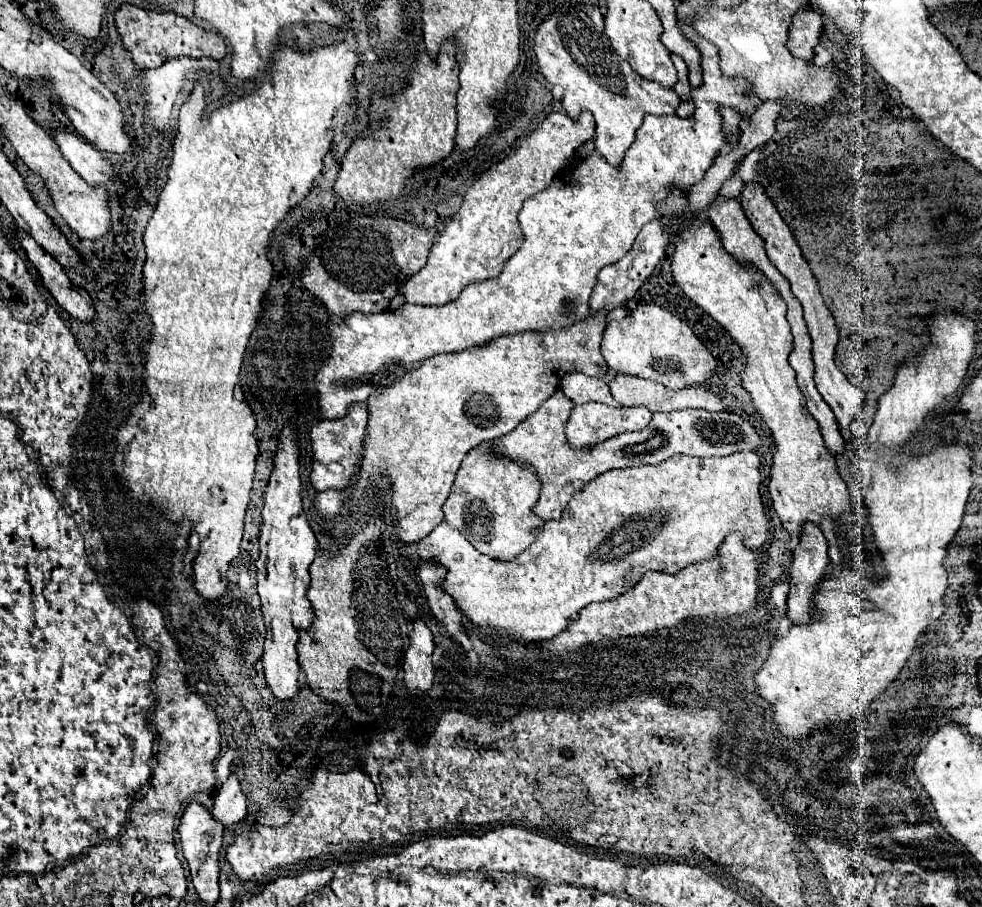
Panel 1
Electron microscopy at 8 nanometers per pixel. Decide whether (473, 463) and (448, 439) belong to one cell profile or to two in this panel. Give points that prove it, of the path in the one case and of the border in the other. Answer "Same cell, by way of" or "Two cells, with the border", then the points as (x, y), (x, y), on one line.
Two cells, with the border (444, 520), (442, 506), (450, 495), (462, 460), (477, 445), (484, 442), (489, 444)

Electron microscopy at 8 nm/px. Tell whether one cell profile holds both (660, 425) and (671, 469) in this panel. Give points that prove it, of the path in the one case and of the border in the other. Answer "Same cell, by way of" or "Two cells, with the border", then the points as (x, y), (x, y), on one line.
Two cells, with the border (592, 481), (599, 477), (599, 475), (613, 469), (624, 469), (639, 465), (659, 465), (659, 463), (678, 454), (705, 458), (749, 451)

